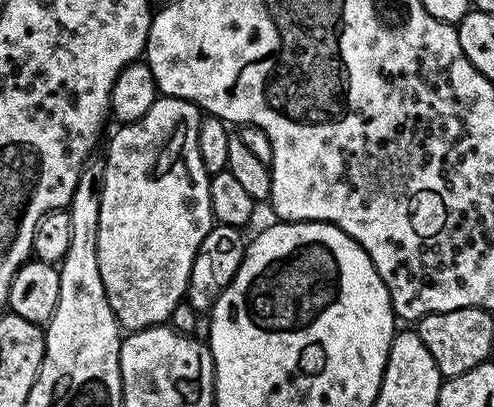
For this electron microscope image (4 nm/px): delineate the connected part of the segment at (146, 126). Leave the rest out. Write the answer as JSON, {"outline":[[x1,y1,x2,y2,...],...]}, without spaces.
{"outline":[[159,95,148,110,148,114,144,114,144,118,134,120,131,124,123,124,117,129,119,132,111,138,110,149,107,150,106,156,104,155,106,177,100,198,100,230,96,234,96,258,100,262,100,282,104,282,108,306,112,306,114,317,127,333,139,332,145,328,157,328,169,321,172,310,176,310,176,306,183,303,192,274,192,262,200,250,200,242,204,242,204,238,216,223,214,212,210,208,210,176,200,158,198,131,203,119,203,113,192,102]]}

